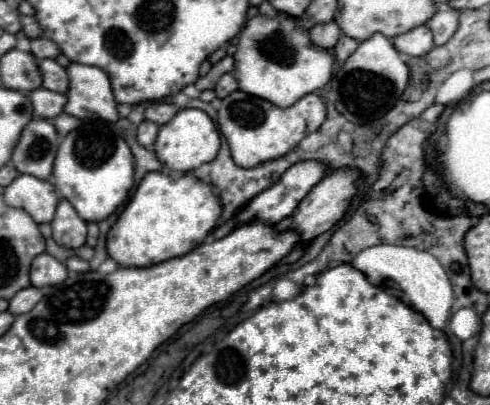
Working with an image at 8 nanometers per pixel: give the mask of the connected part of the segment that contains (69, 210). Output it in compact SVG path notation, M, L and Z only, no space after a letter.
M61 199L57 213L51 221L51 229L53 229L53 239L61 247L77 249L77 247L85 245L87 223L77 215L77 211L73 209L73 205L67 199Z

